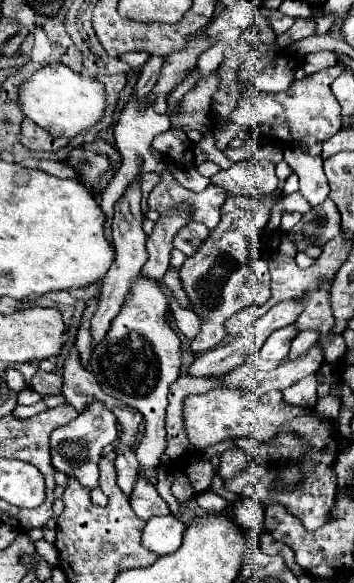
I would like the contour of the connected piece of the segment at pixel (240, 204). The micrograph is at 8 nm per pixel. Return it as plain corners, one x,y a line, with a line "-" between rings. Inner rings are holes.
227,198
221,208
221,222
211,232
211,236
201,244
199,252
193,258
187,258
183,268
179,270
183,290
187,292
193,310
201,318
201,332
191,342
191,352
201,354
209,348
215,348
225,338
223,322
235,312
243,310
251,302
265,302
269,298
269,288
261,286
253,270
249,268
249,250
253,248
253,240
267,226
269,214
257,214
257,200
251,198

